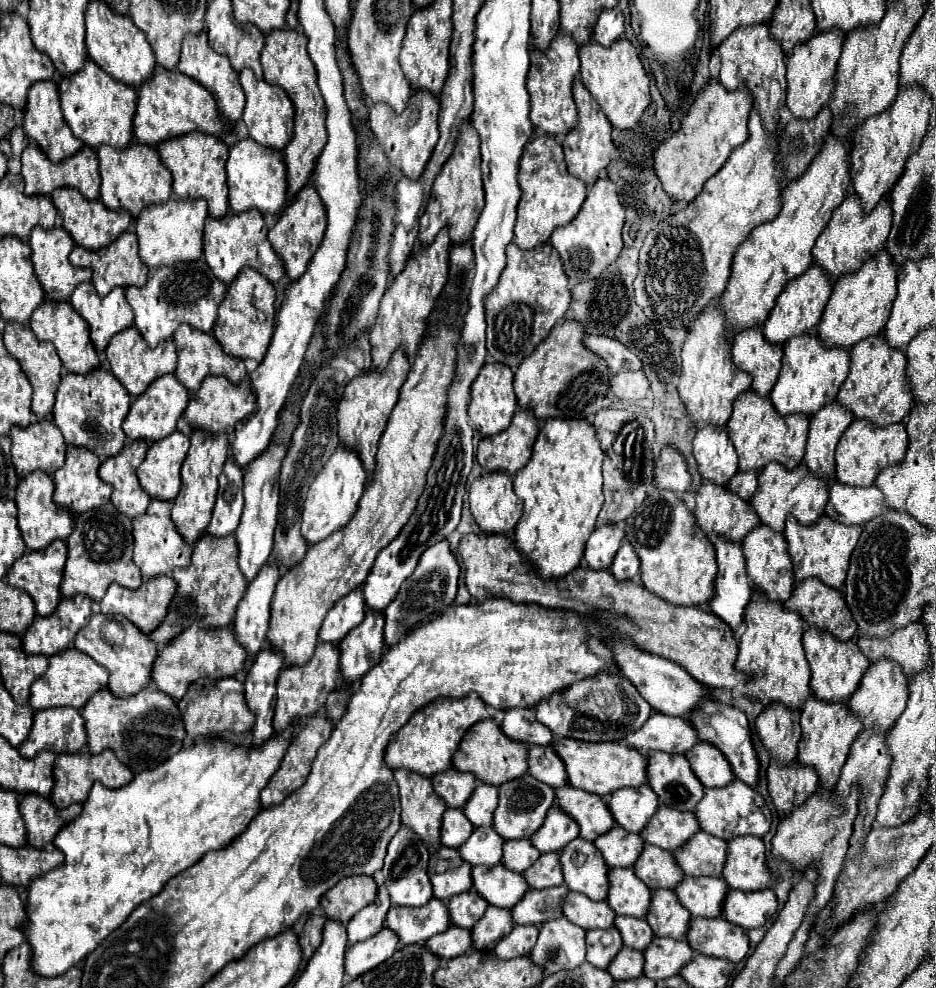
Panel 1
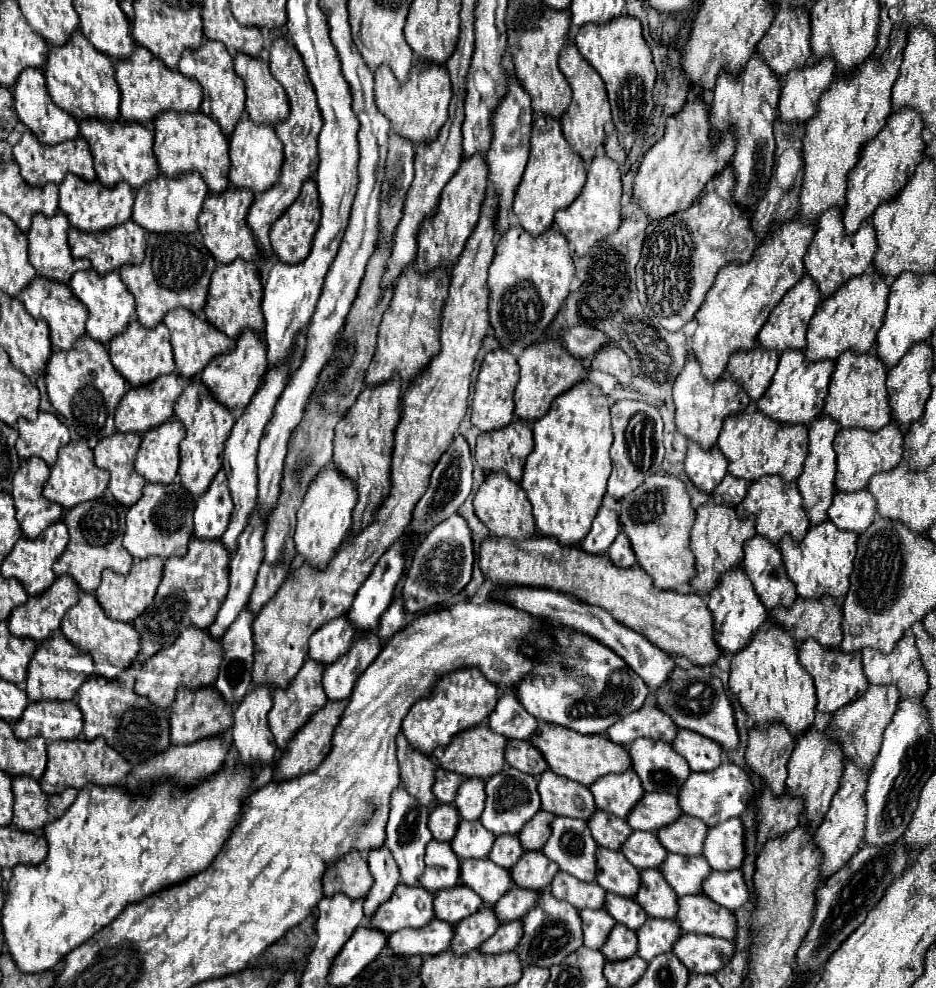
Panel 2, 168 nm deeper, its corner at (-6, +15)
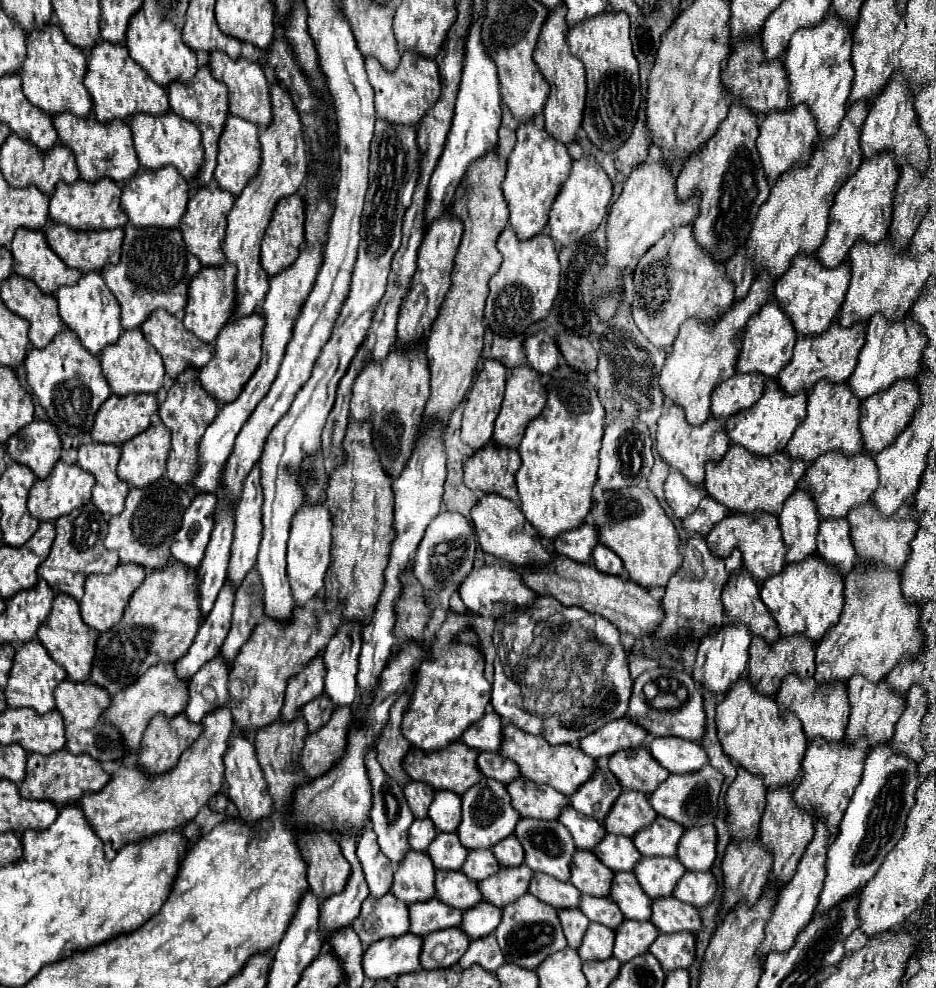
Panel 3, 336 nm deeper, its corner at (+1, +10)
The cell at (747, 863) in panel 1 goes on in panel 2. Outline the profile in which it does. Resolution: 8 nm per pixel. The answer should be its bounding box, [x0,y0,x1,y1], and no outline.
[703,817,745,871]

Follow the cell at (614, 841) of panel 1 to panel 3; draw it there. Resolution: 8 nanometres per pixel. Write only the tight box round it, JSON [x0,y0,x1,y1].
[558,806,606,850]

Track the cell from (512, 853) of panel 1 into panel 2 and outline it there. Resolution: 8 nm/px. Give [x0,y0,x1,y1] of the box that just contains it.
[489,835,525,869]

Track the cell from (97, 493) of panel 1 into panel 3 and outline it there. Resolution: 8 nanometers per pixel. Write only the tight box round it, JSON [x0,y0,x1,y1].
[28,460,94,522]

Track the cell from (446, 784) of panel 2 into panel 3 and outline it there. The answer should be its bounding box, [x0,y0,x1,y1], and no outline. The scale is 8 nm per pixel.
[404,782,434,818]

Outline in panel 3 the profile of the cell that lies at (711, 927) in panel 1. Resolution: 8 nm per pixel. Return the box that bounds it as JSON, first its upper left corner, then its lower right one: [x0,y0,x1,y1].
[650,898,702,932]

